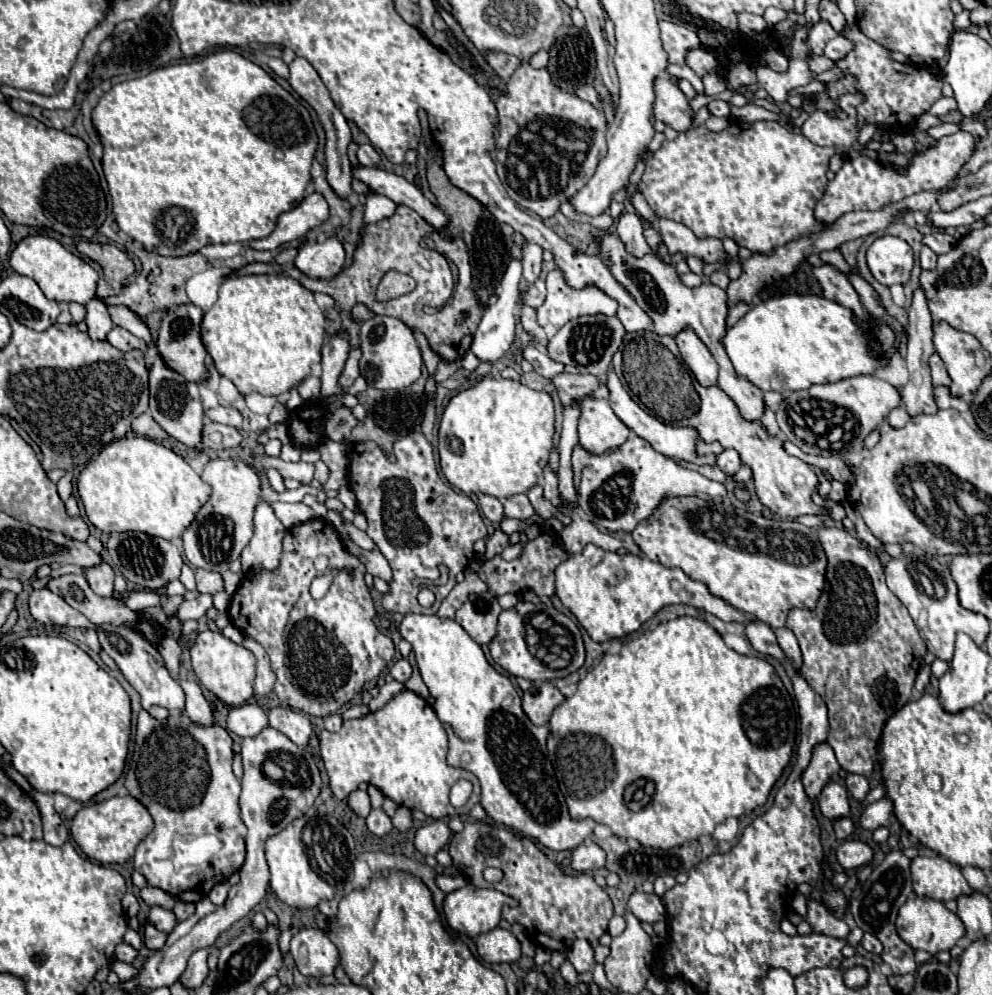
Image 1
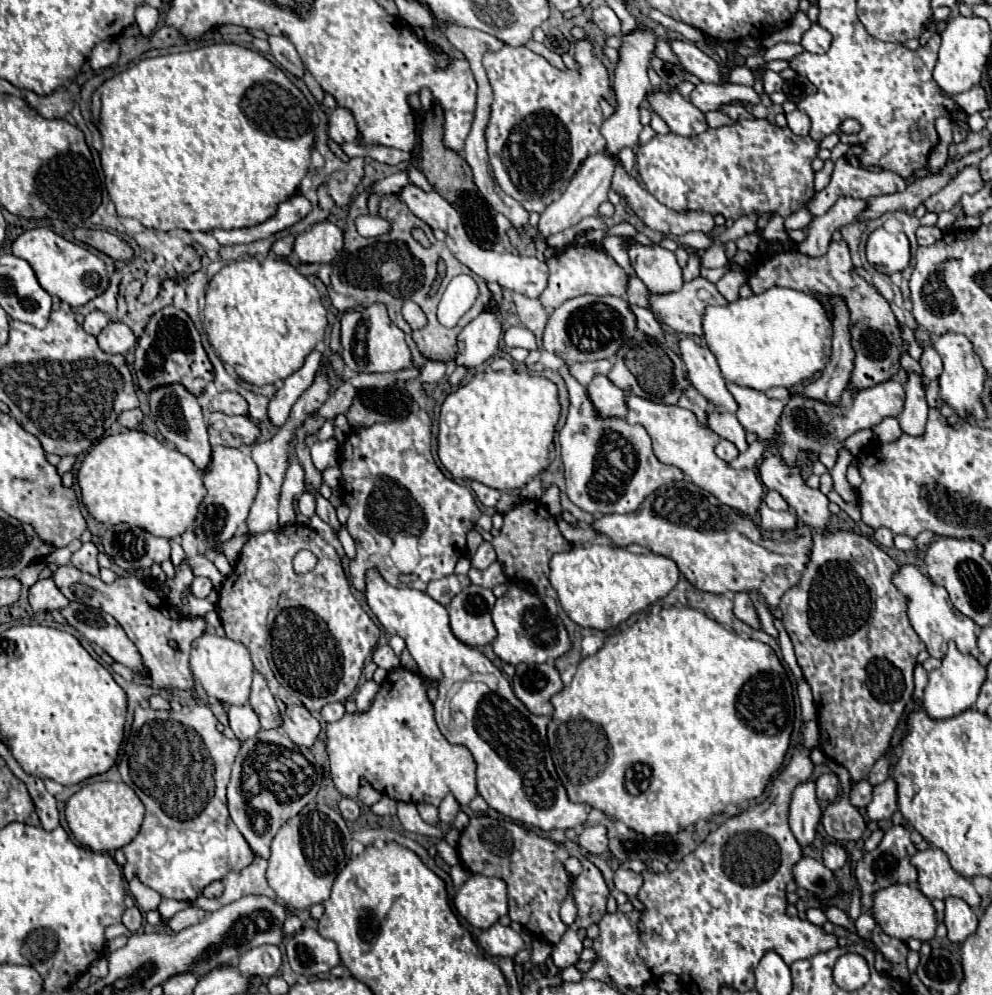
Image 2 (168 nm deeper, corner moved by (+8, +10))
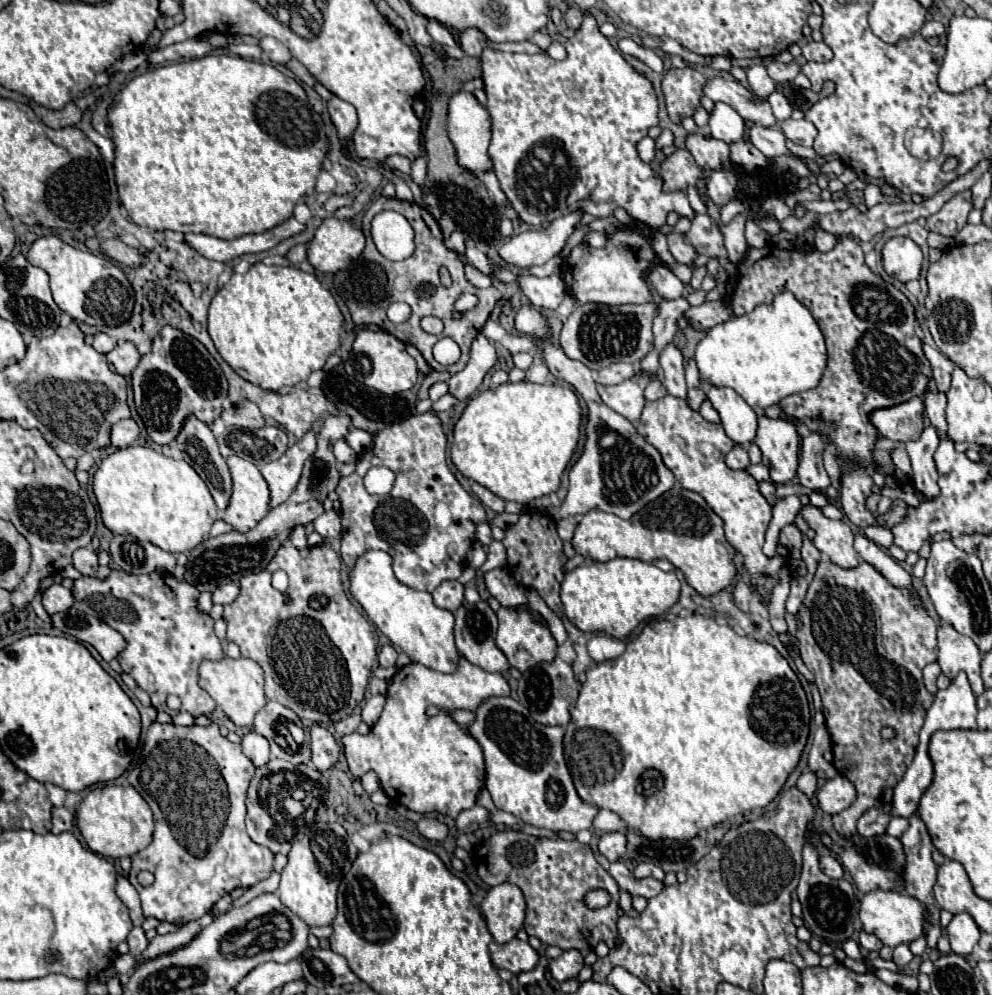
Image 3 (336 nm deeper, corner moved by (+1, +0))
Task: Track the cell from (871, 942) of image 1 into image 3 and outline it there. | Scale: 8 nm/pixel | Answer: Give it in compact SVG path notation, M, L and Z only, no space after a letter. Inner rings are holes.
M860 932L860 942L858 942L866 952L872 952L872 950L880 950L882 948L882 942L874 936L874 934L866 934L866 932Z

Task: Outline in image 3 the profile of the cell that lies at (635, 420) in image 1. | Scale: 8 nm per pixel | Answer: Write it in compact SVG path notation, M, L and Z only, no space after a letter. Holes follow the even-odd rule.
M664 396L654 402L646 402L636 430L644 440L648 440L662 456L668 470L682 484L682 488L698 492L712 510L722 518L726 538L736 552L744 556L744 568L750 576L750 586L758 594L760 602L768 606L772 588L778 584L778 572L786 566L782 556L768 558L762 552L768 522L772 518L772 506L758 490L758 482L748 472L730 470L724 464L726 452L734 448L734 442L726 436L722 424L712 424L704 420L696 410L692 410L684 400L674 396Z

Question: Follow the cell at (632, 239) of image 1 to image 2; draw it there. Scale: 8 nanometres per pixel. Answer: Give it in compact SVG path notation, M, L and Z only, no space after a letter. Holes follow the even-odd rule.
M623 238L623 248L629 254L631 266L637 272L637 278L655 292L673 292L683 286L681 266L675 260L675 254L663 248L661 244L639 244L633 238Z

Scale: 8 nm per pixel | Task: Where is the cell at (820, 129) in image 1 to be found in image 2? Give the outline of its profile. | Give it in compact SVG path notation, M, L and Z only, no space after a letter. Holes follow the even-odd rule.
M795 110L795 112L787 114L787 126L799 136L807 136L809 130L811 130L809 116L805 112L801 112L801 110Z

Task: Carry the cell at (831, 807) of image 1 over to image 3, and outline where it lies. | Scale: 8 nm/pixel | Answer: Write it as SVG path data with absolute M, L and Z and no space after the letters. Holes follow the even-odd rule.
M838 774L836 778L826 780L822 788L818 788L816 798L826 814L838 814L856 800L856 788L846 776Z

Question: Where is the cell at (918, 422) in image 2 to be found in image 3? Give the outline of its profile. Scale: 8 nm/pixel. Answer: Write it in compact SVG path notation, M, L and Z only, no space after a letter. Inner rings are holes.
M928 426L920 440L916 442L906 442L906 452L910 456L912 462L912 480L914 480L914 488L916 494L922 500L934 500L936 496L940 496L940 488L938 488L938 472L934 466L934 450L938 446L938 434L932 426Z

